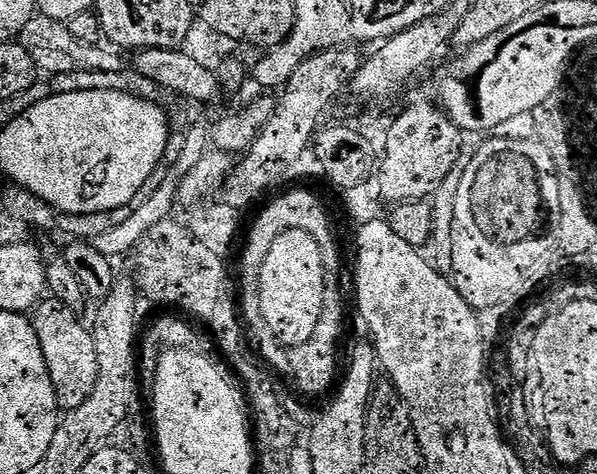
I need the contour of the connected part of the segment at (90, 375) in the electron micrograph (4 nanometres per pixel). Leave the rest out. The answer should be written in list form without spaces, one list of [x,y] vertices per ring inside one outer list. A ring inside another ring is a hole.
[[[55,298],[42,299],[31,317],[34,330],[38,334],[38,342],[42,346],[42,354],[46,358],[50,382],[56,391],[57,405],[65,413],[82,406],[90,398],[95,383],[98,382],[99,366],[94,338],[87,327],[84,329],[79,318],[76,310]]]

